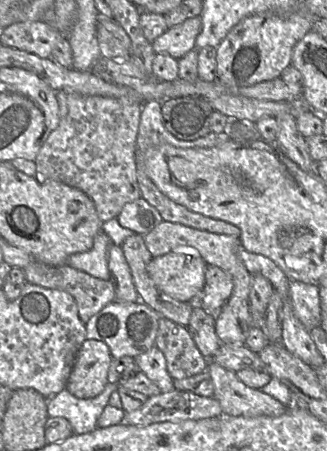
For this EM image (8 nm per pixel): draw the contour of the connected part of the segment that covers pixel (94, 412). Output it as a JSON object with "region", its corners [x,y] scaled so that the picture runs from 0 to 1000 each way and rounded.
{"region":[[[327,849],[300,878],[275,885],[232,882],[196,863],[165,880],[144,882],[144,918],[156,927],[208,931],[229,965],[275,960],[300,949],[300,927],[330,898],[339,874],[361,860],[361,851]]]}

